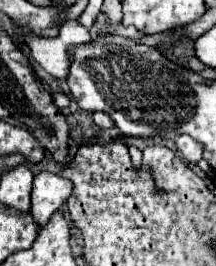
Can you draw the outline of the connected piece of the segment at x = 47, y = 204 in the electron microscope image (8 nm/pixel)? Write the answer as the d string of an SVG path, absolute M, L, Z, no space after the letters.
M39 172L33 180L31 192L31 214L39 226L49 222L53 210L65 206L67 198L71 196L73 184L61 174L55 172Z

